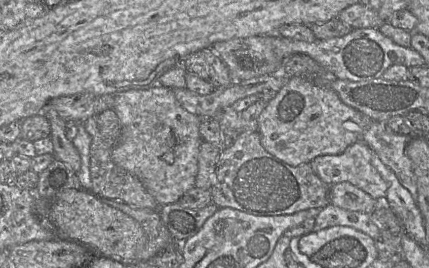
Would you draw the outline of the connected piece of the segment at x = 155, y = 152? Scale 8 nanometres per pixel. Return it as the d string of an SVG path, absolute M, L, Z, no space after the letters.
M159 84L147 89L126 90L114 96L113 109L120 120L121 134L111 152L112 161L137 177L159 206L177 203L187 191L195 187L199 149L203 142L199 132L200 117L180 105L173 89Z

